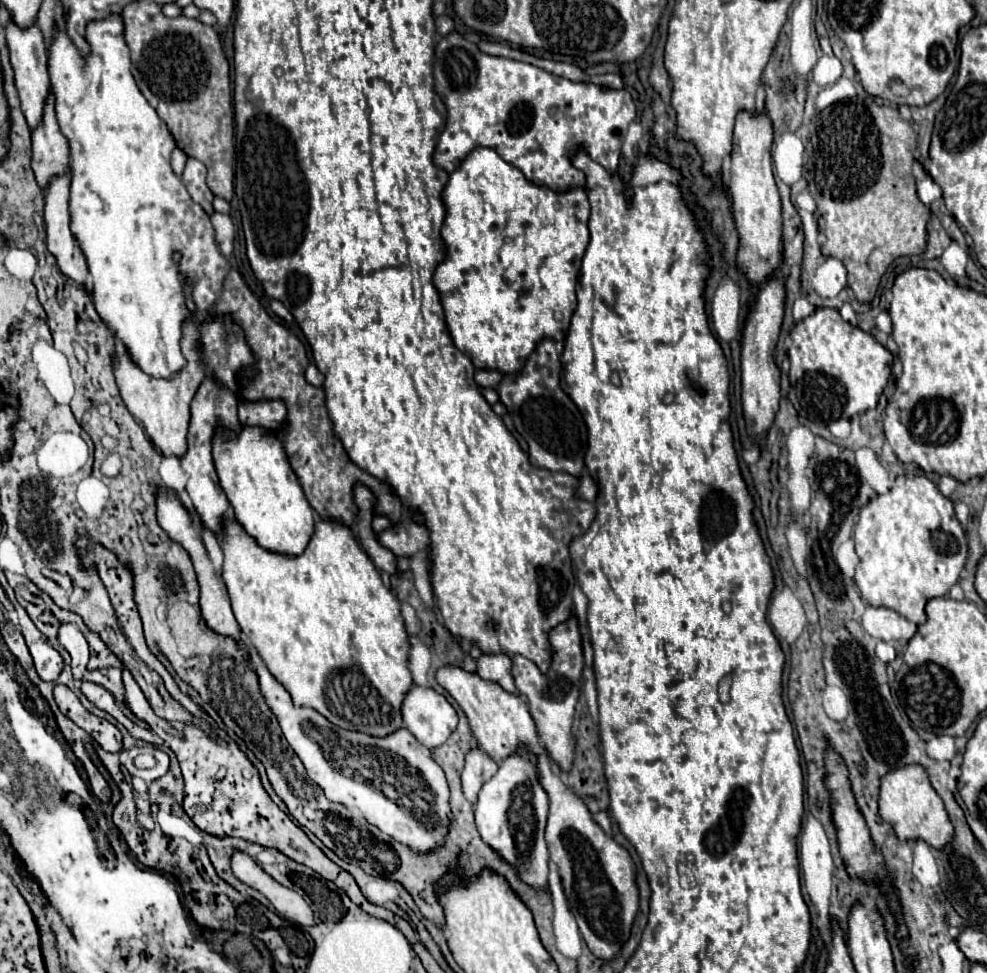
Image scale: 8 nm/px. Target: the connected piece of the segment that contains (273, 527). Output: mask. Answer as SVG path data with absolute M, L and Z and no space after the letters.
M241 426L239 430L219 430L213 438L213 460L219 474L219 484L223 492L229 498L229 504L233 506L235 518L241 522L241 526L251 534L263 548L271 552L281 554L301 554L313 534L315 524L315 510L311 510L311 504L307 502L303 488L299 486L299 480L295 478L295 472L291 466L287 466L287 454L283 454L283 446L271 438L271 430L263 426Z

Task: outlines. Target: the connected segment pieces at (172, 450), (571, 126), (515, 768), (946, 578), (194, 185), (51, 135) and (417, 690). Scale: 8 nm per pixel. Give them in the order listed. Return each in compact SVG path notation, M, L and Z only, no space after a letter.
M187 318L183 322L183 338L181 338L181 348L183 348L183 356L187 358L187 364L179 372L175 372L171 378L151 378L149 374L139 370L131 354L127 354L127 348L117 350L117 354L113 356L113 374L115 374L121 398L125 406L129 408L129 412L135 416L135 420L143 424L147 436L153 440L155 448L161 450L163 456L169 456L169 454L183 456L187 448L187 428L189 428L189 418L191 418L189 404L201 380L205 378L205 364L201 362L197 344L199 344L199 334L197 334L195 322Z
M453 30L443 36L435 46L435 90L447 106L447 124L435 150L435 164L447 172L453 172L461 160L477 146L493 148L505 162L519 168L527 180L537 186L549 186L551 190L565 190L569 186L585 186L585 174L571 164L571 156L583 146L589 156L603 164L609 172L619 170L621 144L627 134L627 126L635 120L637 110L631 94L623 90L605 90L591 82L573 82L551 72L545 72L533 64L489 56L469 42L461 32Z
M519 746L515 754L509 754L499 762L497 774L483 784L475 802L475 822L481 838L509 860L517 868L519 876L535 888L545 888L549 874L549 850L545 840L547 810L549 798L539 782L535 754L527 750L527 746Z
M915 474L899 476L887 494L877 496L861 510L859 522L853 532L853 540L855 550L859 554L855 584L868 606L891 608L917 626L927 620L925 604L931 598L947 596L951 586L957 584L969 554L965 528L955 518L953 502L945 498L929 478Z
M189 158L189 160L187 160L187 166L185 166L183 174L181 174L181 180L183 180L187 192L191 194L191 198L193 198L197 204L201 204L207 214L211 214L211 212L213 212L213 206L211 206L211 202L213 202L213 192L209 190L205 178L207 178L207 168L205 168L205 164L199 162L199 160L195 160L195 158Z
M49 90L43 118L39 126L33 130L33 170L39 186L45 188L51 176L63 174L67 172L67 168L69 168L67 138L63 138L63 132L59 130L59 122L55 118L55 98L51 98Z
M413 684L403 700L403 724L429 750L441 746L457 726L457 712L431 686Z

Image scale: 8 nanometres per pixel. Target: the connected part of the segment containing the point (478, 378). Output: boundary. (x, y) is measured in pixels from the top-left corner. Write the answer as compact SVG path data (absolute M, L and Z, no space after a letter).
M475 370L475 382L481 388L497 388L497 384L501 382L501 372L497 370Z

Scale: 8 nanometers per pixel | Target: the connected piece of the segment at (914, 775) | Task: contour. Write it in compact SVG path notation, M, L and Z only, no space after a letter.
M905 766L889 772L881 778L881 794L879 794L879 814L885 822L889 822L899 834L899 838L923 840L929 846L943 850L947 842L955 836L955 828L951 826L951 818L943 806L943 800L933 790L927 772L921 766Z

